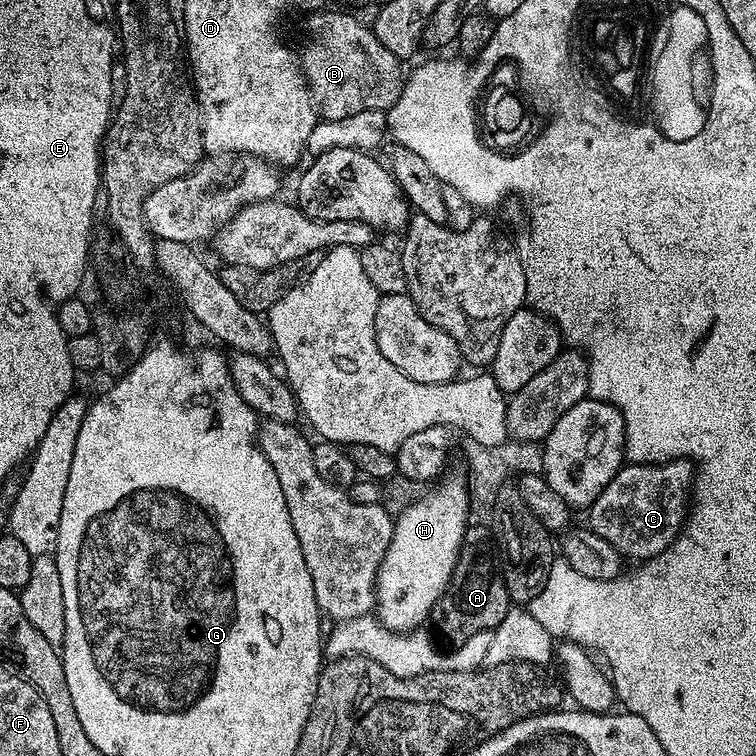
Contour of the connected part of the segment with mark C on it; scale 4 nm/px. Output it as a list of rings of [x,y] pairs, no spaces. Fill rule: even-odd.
[[[687,458],[665,460],[663,464],[625,463],[587,509],[587,527],[598,534],[598,538],[606,538],[606,542],[629,561],[643,562],[662,554],[684,527],[689,485],[693,480],[694,465]],[[684,484],[688,484],[688,488]]]

